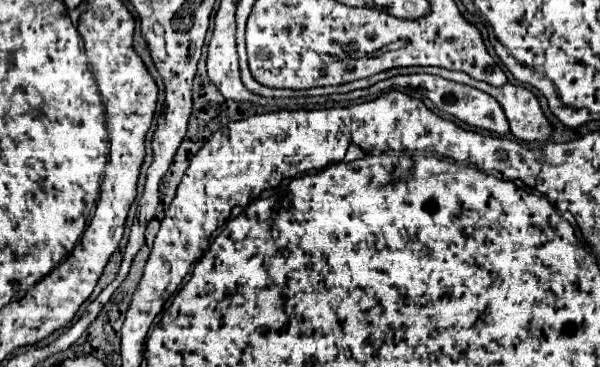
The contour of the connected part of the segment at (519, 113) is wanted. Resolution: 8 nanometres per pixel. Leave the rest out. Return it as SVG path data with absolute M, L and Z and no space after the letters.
M433 68L433 74L441 76L441 78L447 78L447 80L453 80L453 82L459 82L459 84L473 86L473 88L483 90L483 92L487 92L489 96L493 96L493 98L501 104L501 108L505 110L505 116L507 116L509 126L511 126L511 134L513 134L517 140L521 140L521 142L525 142L525 144L533 144L533 142L545 142L545 140L553 134L551 122L549 122L547 116L543 114L537 96L535 96L529 88L525 88L525 86L515 86L515 84L505 84L505 86L501 86L501 88L495 88L495 86L487 84L487 82L473 80L471 76L467 76L467 74L463 74L463 72L453 72L453 70L445 70L445 68Z

